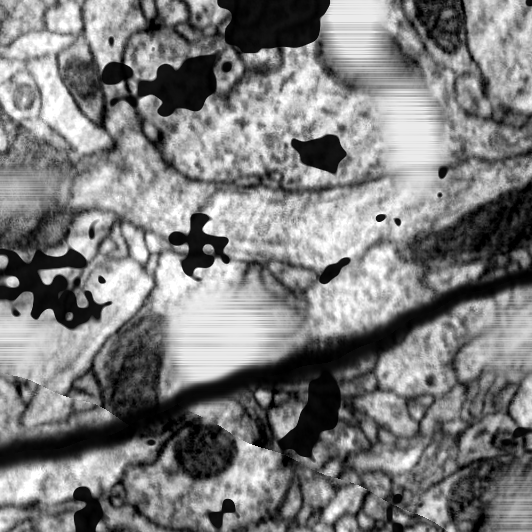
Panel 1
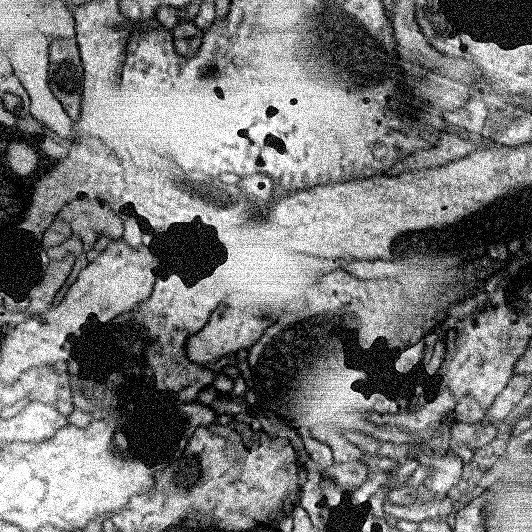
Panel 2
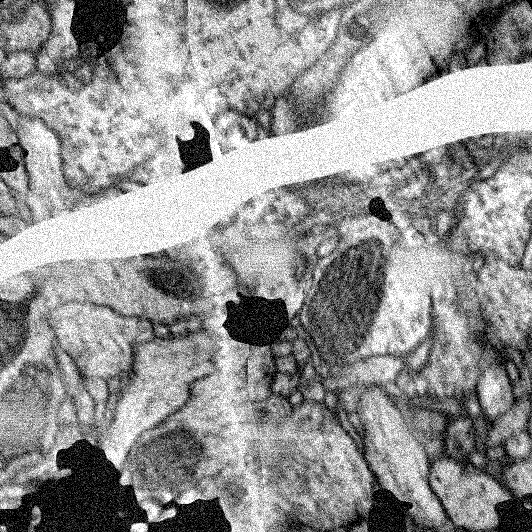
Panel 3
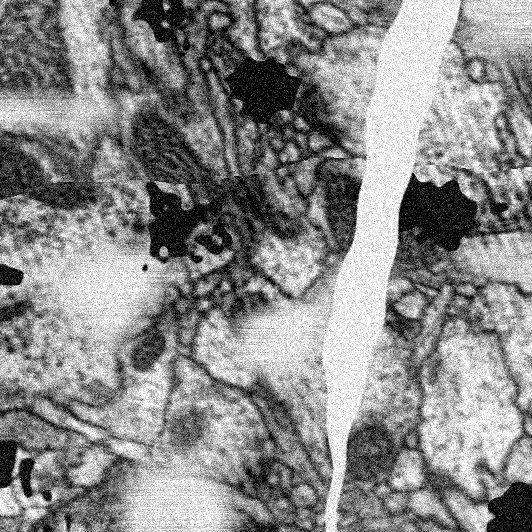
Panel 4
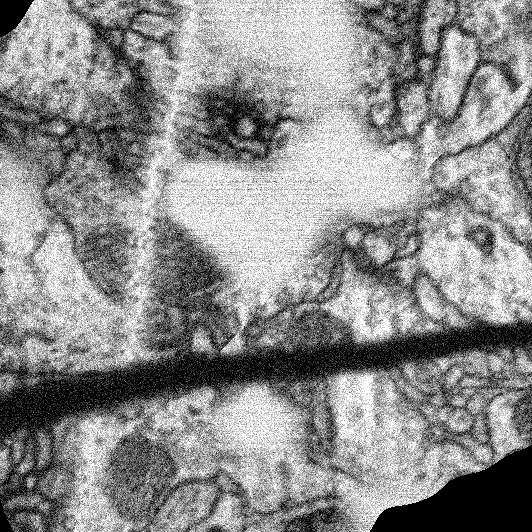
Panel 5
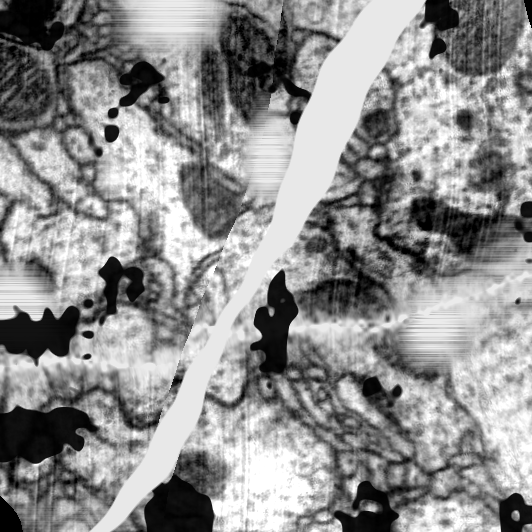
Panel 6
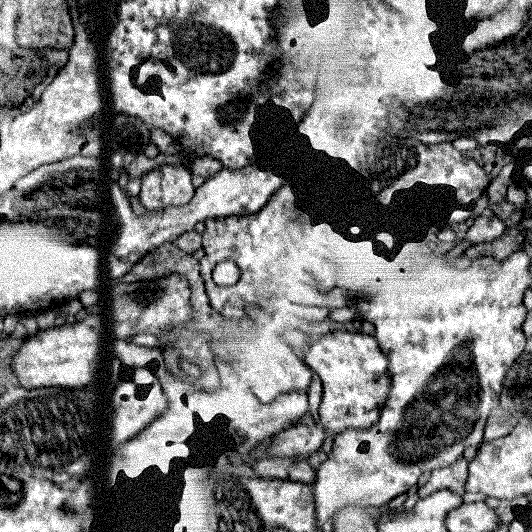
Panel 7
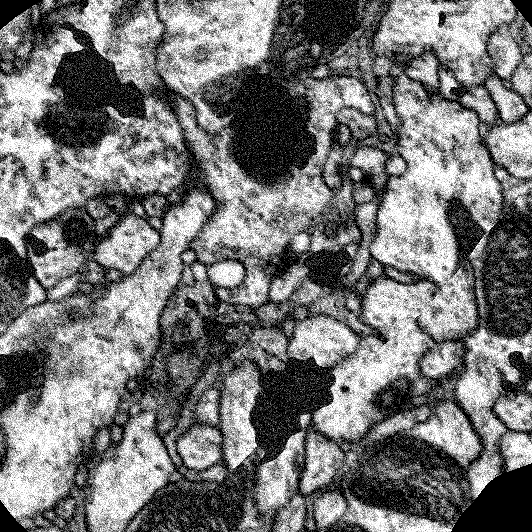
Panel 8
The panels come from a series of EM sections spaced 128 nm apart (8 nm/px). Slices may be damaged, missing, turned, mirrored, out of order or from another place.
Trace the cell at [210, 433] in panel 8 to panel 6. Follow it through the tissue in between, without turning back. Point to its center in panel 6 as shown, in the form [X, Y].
[76, 142]

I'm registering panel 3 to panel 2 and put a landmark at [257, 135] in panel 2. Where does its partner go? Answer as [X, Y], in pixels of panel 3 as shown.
[206, 71]

